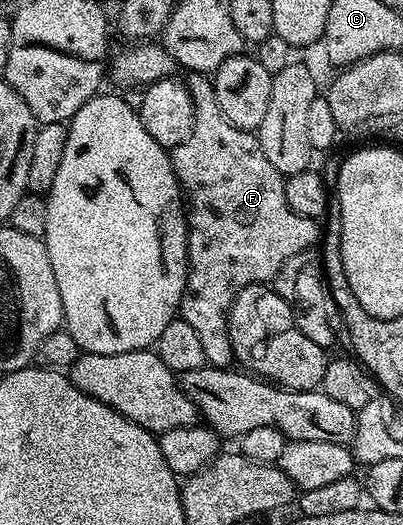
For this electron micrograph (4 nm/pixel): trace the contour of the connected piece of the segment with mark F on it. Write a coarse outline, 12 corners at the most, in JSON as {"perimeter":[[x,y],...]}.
{"perimeter":[[193,74],[195,124],[171,150],[187,199],[179,316],[206,363],[234,361],[228,313],[318,219],[291,212],[256,133]]}

